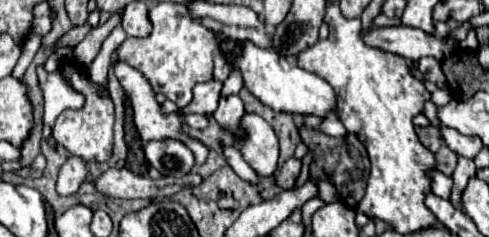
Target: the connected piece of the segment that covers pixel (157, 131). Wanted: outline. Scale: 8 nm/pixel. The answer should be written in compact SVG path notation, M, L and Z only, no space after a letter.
M119 61L119 63L115 65L115 75L117 75L117 79L121 81L125 93L129 95L129 101L131 101L131 107L133 107L135 127L137 127L141 139L143 139L143 141L151 141L151 139L181 139L181 141L187 143L189 149L195 153L197 165L203 165L205 159L207 159L207 155L209 155L209 149L207 149L203 143L193 141L193 139L189 139L189 137L183 133L183 129L181 129L181 119L179 119L177 113L163 115L163 113L159 111L159 103L155 101L155 93L153 93L153 89L151 89L151 85L147 83L147 79L145 79L137 69L129 67L129 65L123 63L123 61Z

